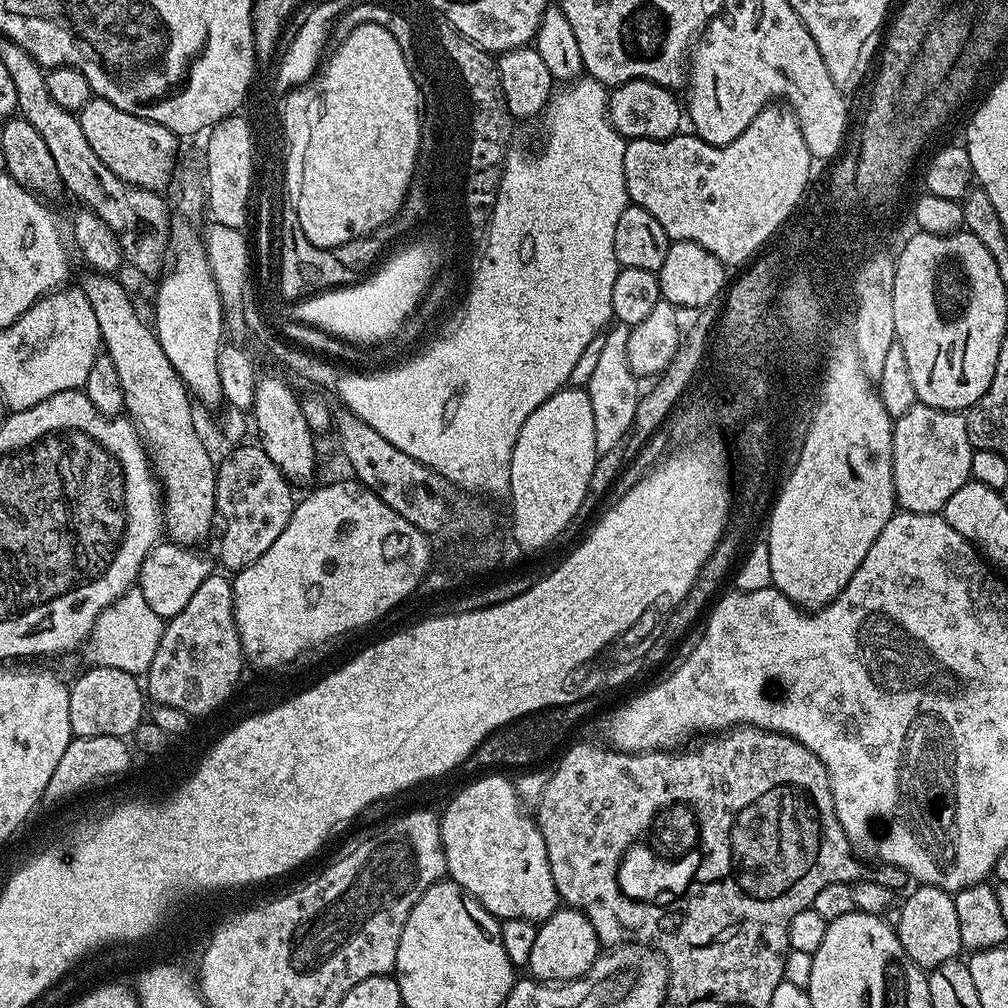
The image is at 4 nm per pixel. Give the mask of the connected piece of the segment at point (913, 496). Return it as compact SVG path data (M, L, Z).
M919 402L910 406L906 414L895 417L892 430L892 469L897 505L905 512L939 513L946 506L946 502L950 502L950 497L968 483L972 474L970 458L973 451L968 437L967 415L938 410L934 406L926 406Z

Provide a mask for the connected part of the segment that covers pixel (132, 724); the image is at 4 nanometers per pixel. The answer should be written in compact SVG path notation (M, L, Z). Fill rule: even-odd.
M91 666L85 667L85 672L77 678L76 681L71 681L68 689L68 697L70 698L70 726L72 727L73 737L77 736L119 736L128 738L135 733L136 727L143 724L146 719L146 708L144 712L144 700L146 701L146 692L142 687L141 681L137 677L126 674L126 670L114 670L113 668L94 668Z

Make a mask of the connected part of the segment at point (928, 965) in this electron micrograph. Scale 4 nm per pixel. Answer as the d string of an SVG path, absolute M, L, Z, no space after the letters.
M921 884L913 887L908 894L900 908L900 917L894 920L902 950L906 950L910 959L925 970L937 968L947 960L957 959L962 952L962 934L958 930L958 913L954 910L953 893Z

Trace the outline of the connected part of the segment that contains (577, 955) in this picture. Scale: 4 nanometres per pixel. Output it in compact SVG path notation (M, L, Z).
M561 906L550 918L546 918L538 927L538 938L534 938L534 947L530 953L527 971L535 979L545 982L563 982L587 976L590 966L600 957L602 945L590 918L577 908Z

